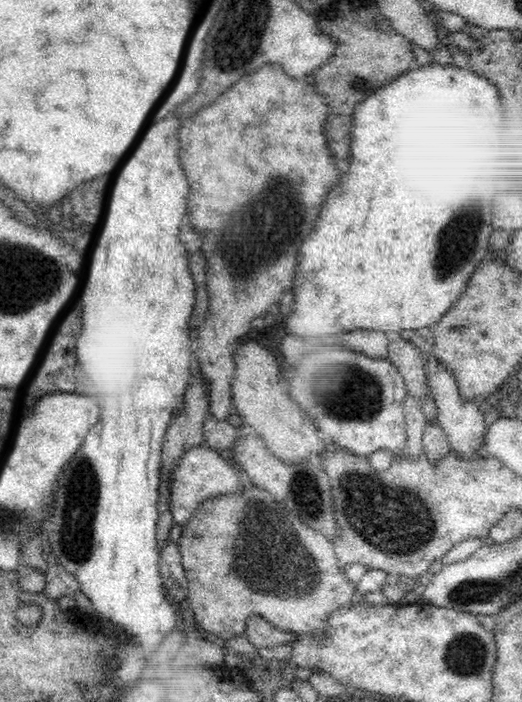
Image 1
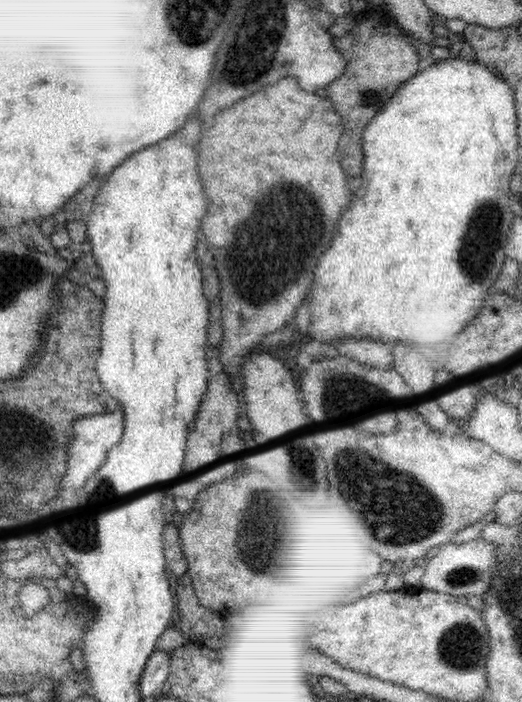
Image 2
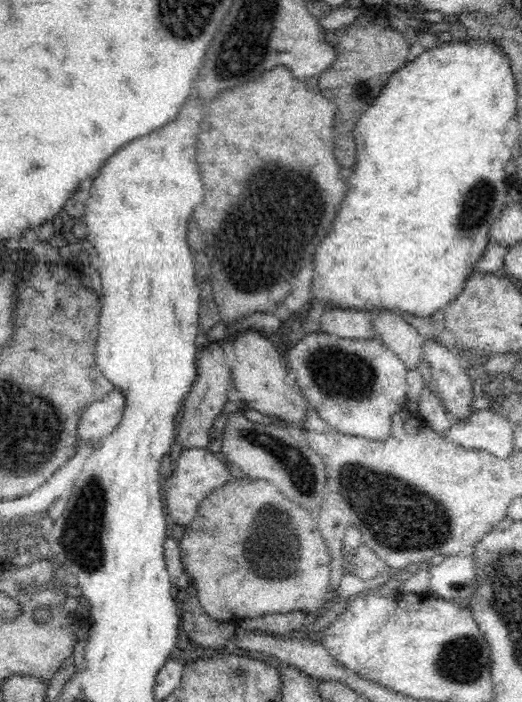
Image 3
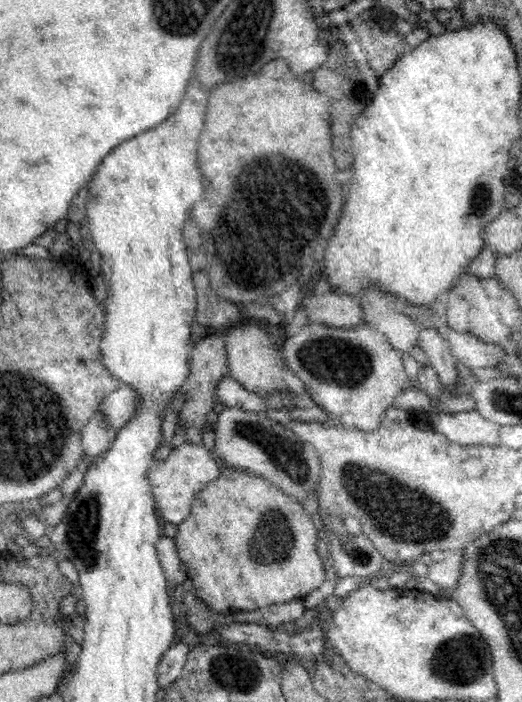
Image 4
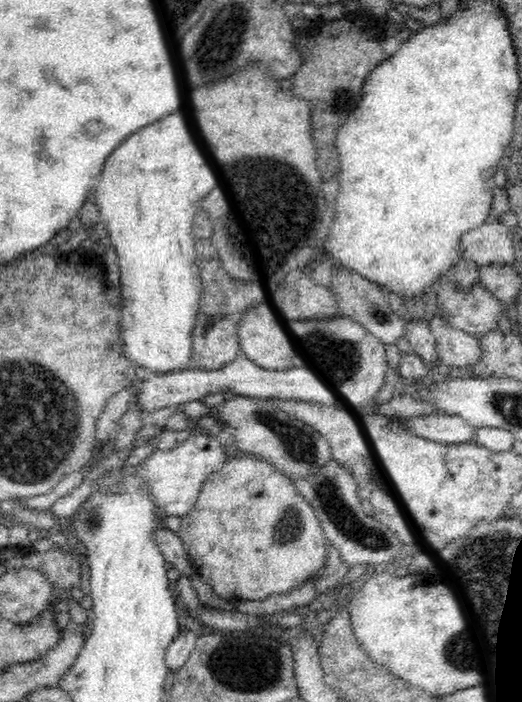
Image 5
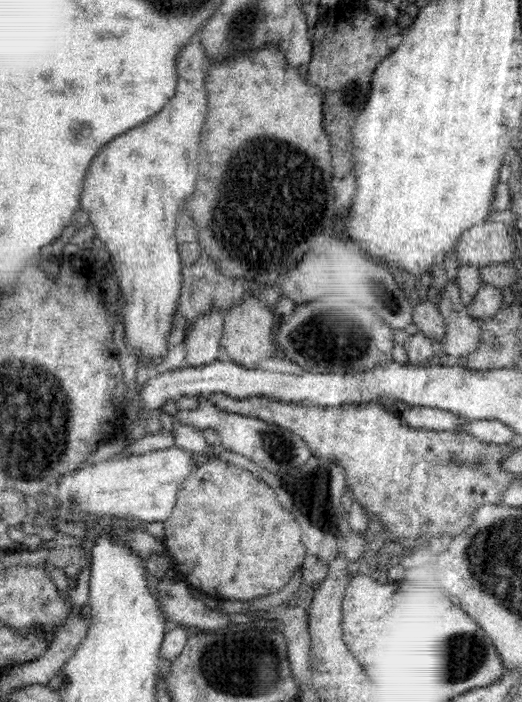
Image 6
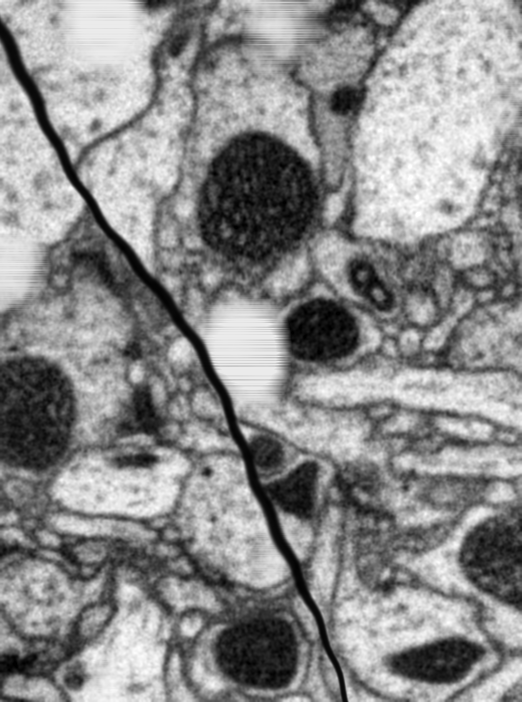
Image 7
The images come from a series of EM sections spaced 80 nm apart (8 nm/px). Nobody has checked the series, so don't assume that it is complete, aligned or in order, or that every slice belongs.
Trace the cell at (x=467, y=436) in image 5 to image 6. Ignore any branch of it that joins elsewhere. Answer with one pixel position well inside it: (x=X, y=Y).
(x=429, y=419)

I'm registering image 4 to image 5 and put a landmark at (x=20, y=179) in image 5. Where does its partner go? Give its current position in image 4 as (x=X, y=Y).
(x=11, y=184)

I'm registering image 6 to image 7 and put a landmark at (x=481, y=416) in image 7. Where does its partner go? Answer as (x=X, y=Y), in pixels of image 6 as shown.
(x=486, y=414)

